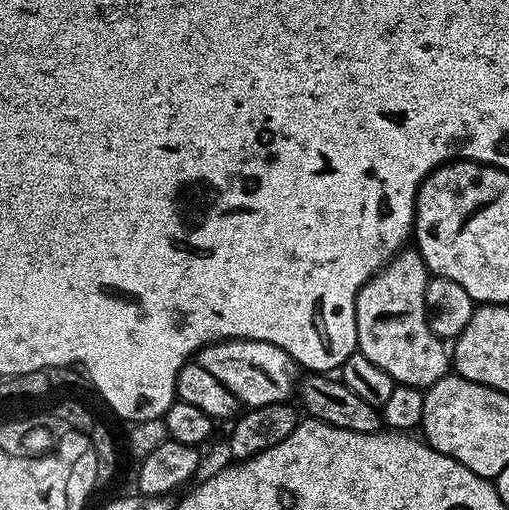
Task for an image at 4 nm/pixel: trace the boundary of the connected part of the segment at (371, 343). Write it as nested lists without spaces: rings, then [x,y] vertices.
[[[403,250],[397,252],[390,263],[379,268],[354,299],[357,351],[362,352],[368,362],[376,362],[384,374],[394,379],[395,385],[425,390],[451,371],[451,353],[444,340],[430,331],[427,317],[425,292],[431,277],[417,250]]]

